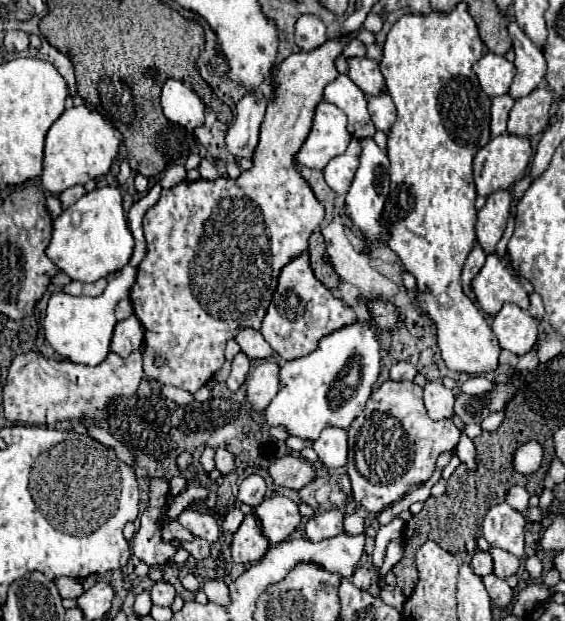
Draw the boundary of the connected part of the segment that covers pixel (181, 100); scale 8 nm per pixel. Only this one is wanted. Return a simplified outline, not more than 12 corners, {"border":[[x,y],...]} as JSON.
{"border":[[190,84],[162,86],[164,116],[192,132],[204,124],[204,102]]}

